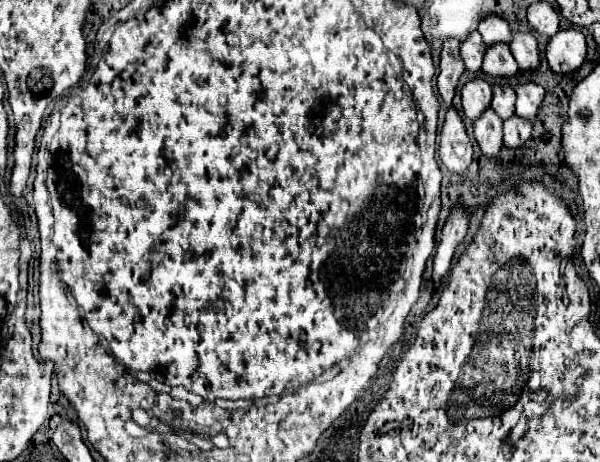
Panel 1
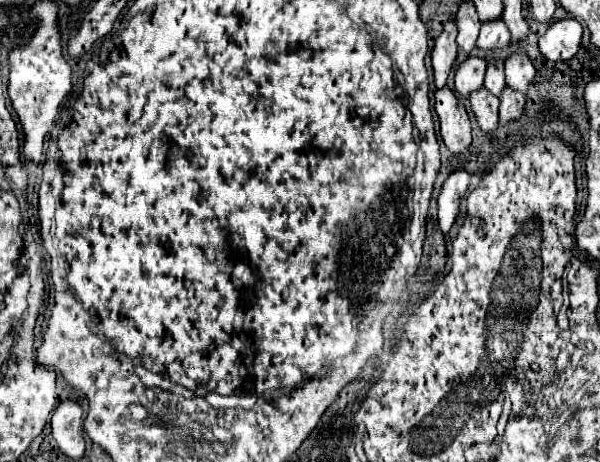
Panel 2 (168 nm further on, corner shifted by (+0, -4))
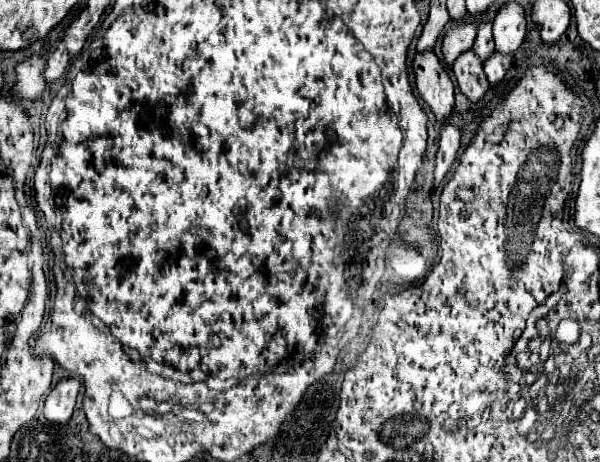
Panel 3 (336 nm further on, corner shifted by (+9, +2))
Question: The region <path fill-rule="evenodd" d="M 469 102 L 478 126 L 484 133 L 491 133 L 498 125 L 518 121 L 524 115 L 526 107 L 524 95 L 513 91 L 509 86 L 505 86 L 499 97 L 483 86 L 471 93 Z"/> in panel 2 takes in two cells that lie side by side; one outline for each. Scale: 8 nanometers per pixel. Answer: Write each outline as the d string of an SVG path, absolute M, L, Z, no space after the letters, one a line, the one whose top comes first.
M483 86L471 93L469 102L481 131L484 133L494 131L499 125L499 97L494 96Z
M505 86L499 95L499 125L508 125L512 121L518 121L525 113L526 99L522 93L518 93Z

